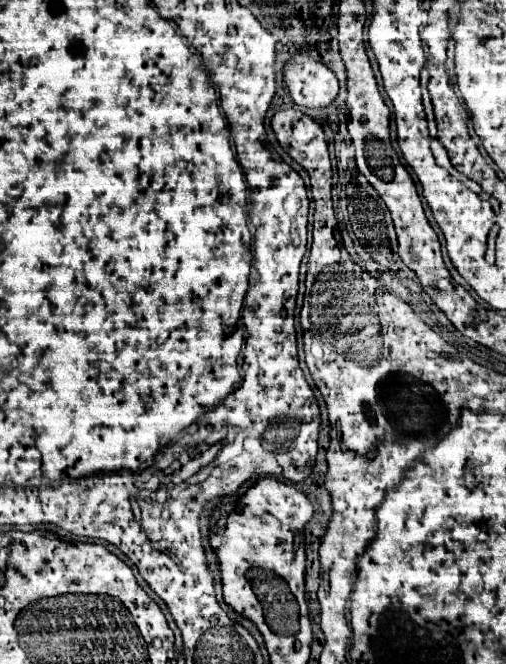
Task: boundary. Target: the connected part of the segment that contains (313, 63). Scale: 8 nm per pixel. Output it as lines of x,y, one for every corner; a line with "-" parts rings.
298,52
284,67
283,82
299,106
329,106
339,92
337,76
321,61

